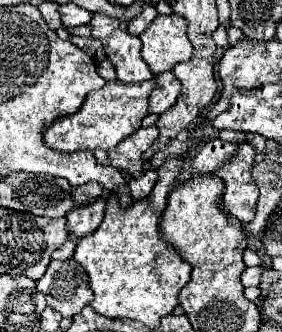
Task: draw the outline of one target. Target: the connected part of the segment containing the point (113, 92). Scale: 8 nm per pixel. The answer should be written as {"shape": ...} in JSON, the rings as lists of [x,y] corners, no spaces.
{"shape":[[[120,80],[106,82],[100,90],[94,90],[86,96],[82,108],[70,116],[58,118],[44,134],[46,146],[60,150],[60,152],[76,152],[76,150],[110,150],[130,134],[134,134],[140,126],[144,116],[148,116],[148,96],[156,86],[154,80],[140,82],[140,84],[124,84]]]}

